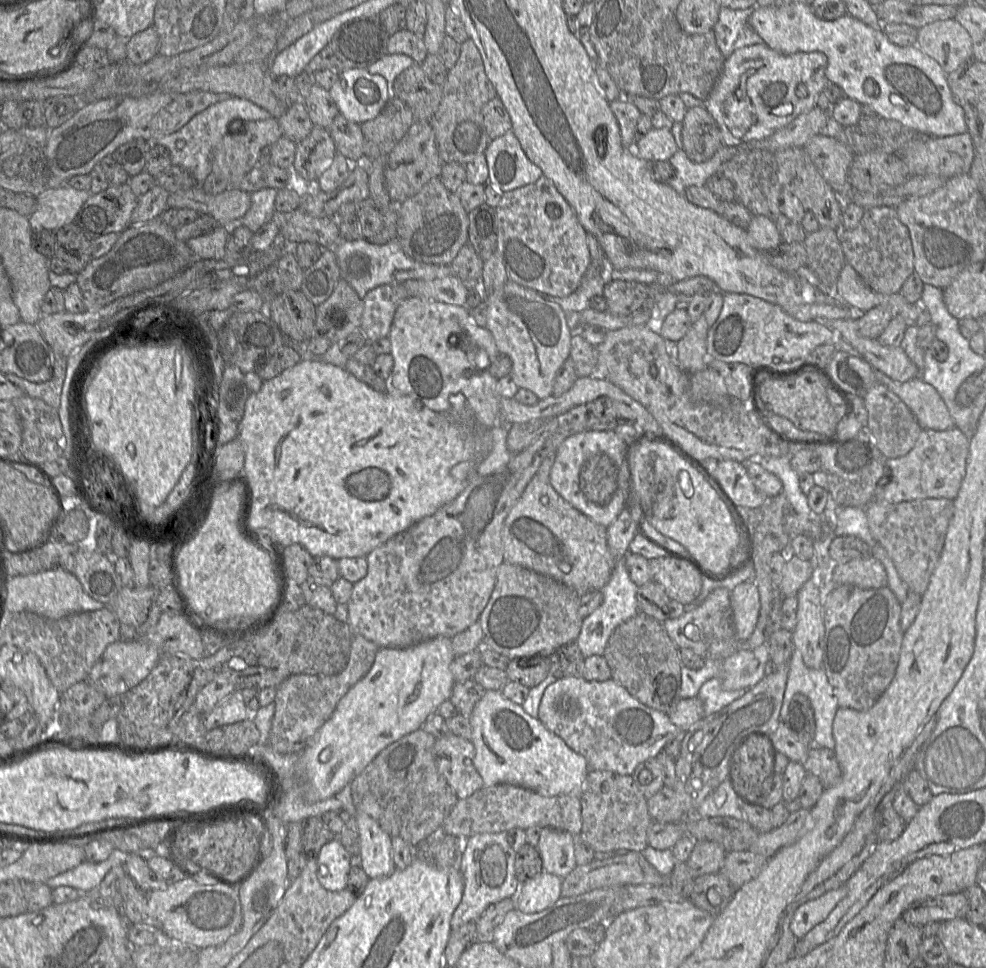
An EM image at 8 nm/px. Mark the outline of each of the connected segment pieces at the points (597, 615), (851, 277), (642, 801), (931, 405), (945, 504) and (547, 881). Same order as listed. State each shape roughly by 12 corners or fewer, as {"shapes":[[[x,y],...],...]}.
{"shapes":[[[625,557],[583,619],[576,642],[584,658],[602,656],[614,629],[639,612],[638,586]],[[847,262],[835,296],[858,314],[879,306],[874,292]],[[589,770],[580,835],[641,852],[653,821],[632,775]],[[921,378],[878,382],[906,404],[923,430],[955,427],[941,396]],[[953,500],[872,502],[872,537],[922,596]],[[542,871],[524,882],[516,910],[531,914],[561,898],[562,880]]]}

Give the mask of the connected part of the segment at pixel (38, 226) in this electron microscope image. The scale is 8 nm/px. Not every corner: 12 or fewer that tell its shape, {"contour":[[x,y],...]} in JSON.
{"contour":[[66,184],[36,197],[32,232],[74,223],[89,191]]}

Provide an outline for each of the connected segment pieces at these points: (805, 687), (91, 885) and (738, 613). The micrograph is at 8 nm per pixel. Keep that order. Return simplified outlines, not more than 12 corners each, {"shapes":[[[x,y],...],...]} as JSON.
{"shapes":[[[794,648],[780,711],[797,693],[813,707],[815,746],[834,750],[839,708],[825,670]],[[121,856],[84,860],[46,881],[50,888],[70,886],[94,892]],[[753,581],[730,595],[736,636],[746,642],[760,612]]]}

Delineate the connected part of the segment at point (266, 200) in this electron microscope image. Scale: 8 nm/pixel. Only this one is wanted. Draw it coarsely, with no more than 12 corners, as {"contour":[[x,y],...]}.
{"contour":[[277,189],[251,192],[238,223],[255,233],[275,212]]}

